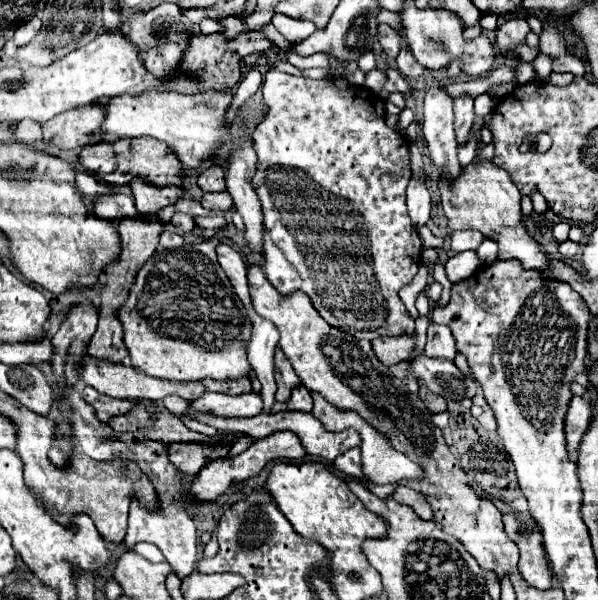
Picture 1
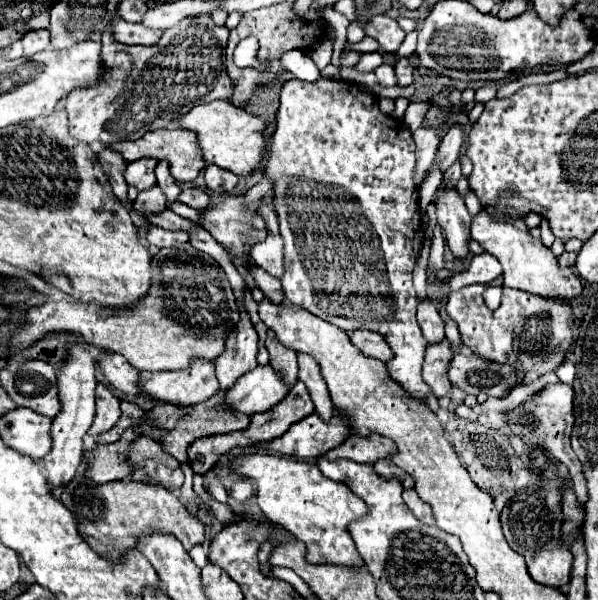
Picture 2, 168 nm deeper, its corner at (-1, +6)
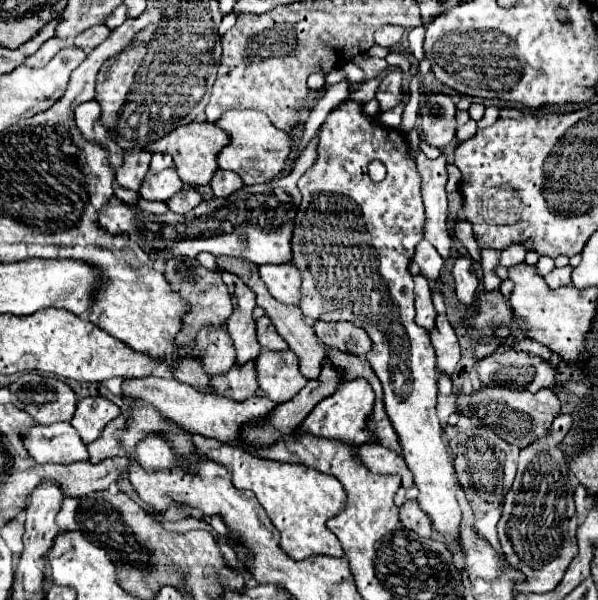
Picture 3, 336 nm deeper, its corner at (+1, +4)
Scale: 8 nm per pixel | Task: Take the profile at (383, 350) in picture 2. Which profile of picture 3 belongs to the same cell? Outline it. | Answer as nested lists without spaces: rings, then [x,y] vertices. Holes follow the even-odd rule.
[[[316,322],[314,330],[322,344],[336,346],[348,354],[366,356],[372,348],[372,340],[368,340],[366,332],[348,322]]]

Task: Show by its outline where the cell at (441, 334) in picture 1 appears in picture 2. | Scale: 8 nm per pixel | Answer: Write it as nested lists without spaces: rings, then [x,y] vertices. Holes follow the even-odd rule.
[[[428,296],[422,298],[418,304],[418,324],[420,324],[424,338],[428,338],[430,344],[444,340],[444,322],[438,314],[436,304]]]

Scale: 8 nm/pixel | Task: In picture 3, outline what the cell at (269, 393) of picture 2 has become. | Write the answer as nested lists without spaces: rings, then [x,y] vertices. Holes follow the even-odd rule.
[[[262,350],[256,358],[256,376],[258,388],[264,390],[266,398],[270,398],[276,404],[288,402],[308,382],[298,370],[298,358],[294,356],[294,352],[288,350]]]

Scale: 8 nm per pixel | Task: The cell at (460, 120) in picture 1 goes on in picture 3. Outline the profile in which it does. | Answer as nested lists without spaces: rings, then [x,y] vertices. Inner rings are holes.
[[[414,127],[407,135],[407,141],[416,152],[418,174],[422,178],[422,200],[426,208],[426,224],[424,224],[424,238],[442,254],[442,258],[450,256],[450,234],[446,228],[446,156],[440,154],[436,160],[430,160],[419,147],[419,133]]]

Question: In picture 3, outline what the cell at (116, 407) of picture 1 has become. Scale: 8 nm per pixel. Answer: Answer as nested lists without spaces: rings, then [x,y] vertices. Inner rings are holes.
[[[86,396],[76,404],[72,426],[82,436],[84,444],[94,442],[102,430],[120,414],[120,408],[104,396]]]

